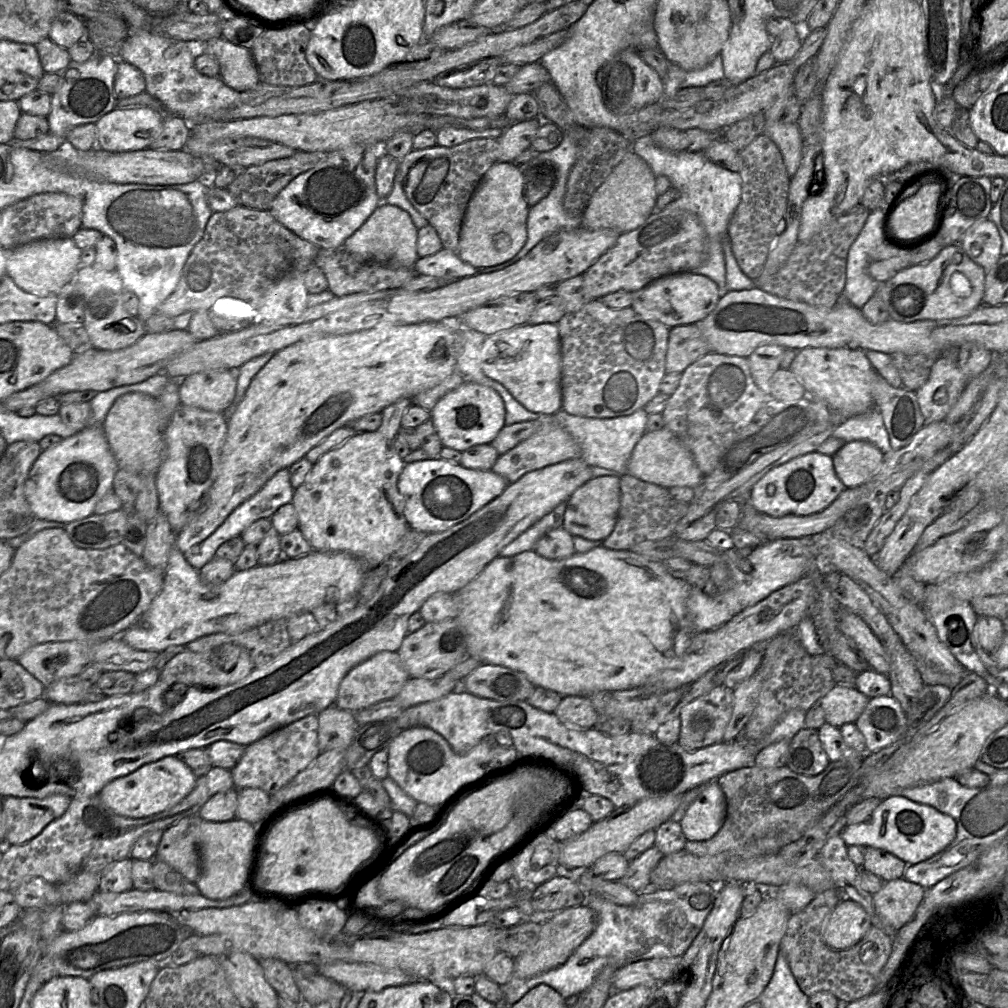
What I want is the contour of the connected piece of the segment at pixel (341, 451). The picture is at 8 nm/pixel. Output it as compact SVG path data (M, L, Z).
M401 398L383 411L383 421L376 431L359 432L340 446L330 450L314 463L305 481L295 489L292 504L298 517L298 528L314 551L349 553L366 569L372 570L386 562L399 548L409 530L405 517L405 499L398 488L399 477L406 465L394 448L403 414L414 399Z

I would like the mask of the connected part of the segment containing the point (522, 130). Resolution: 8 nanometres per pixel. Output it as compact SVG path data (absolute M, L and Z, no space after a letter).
M541 118L513 122L497 139L497 162L512 162L519 154L531 147L532 140L542 126Z

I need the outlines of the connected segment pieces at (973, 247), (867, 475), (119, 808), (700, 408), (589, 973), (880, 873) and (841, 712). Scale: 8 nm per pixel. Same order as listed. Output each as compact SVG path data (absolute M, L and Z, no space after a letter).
M983 219L974 224L961 238L959 244L967 255L986 271L1000 258L1002 239L995 224Z
M867 441L846 443L833 456L834 470L846 488L868 483L880 469L884 454Z
M166 756L145 764L134 772L107 783L98 793L105 806L129 818L144 818L168 810L183 800L194 788L197 777L177 756Z
M709 353L683 371L679 386L670 395L662 412L664 427L686 446L700 471L709 475L717 466L722 452L735 439L736 433L751 422L766 401L767 396L753 380L747 358Z
M684 882L670 889L648 889L640 893L640 901L635 906L616 905L594 893L587 893L583 906L591 908L597 915L597 924L591 935L585 939L567 961L554 969L527 979L513 978L504 988L504 1006L512 1006L529 990L539 984L546 984L556 990L565 1000L580 995L593 984L596 977L607 965L621 968L629 963L651 958L681 957L700 933L711 912L719 885L707 882Z
M867 847L862 868L886 882L903 878L904 872L909 865L912 864L907 864L886 850Z
M836 684L818 702L825 712L826 722L840 728L846 723L855 723L869 701L858 689Z

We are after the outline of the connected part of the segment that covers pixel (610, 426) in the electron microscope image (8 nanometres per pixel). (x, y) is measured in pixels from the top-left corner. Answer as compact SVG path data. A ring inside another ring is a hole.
M562 408L552 416L579 444L582 457L588 465L614 470L621 475L627 474L627 465L634 447L647 432L648 414L644 408L629 415L613 418L577 416L569 414Z

